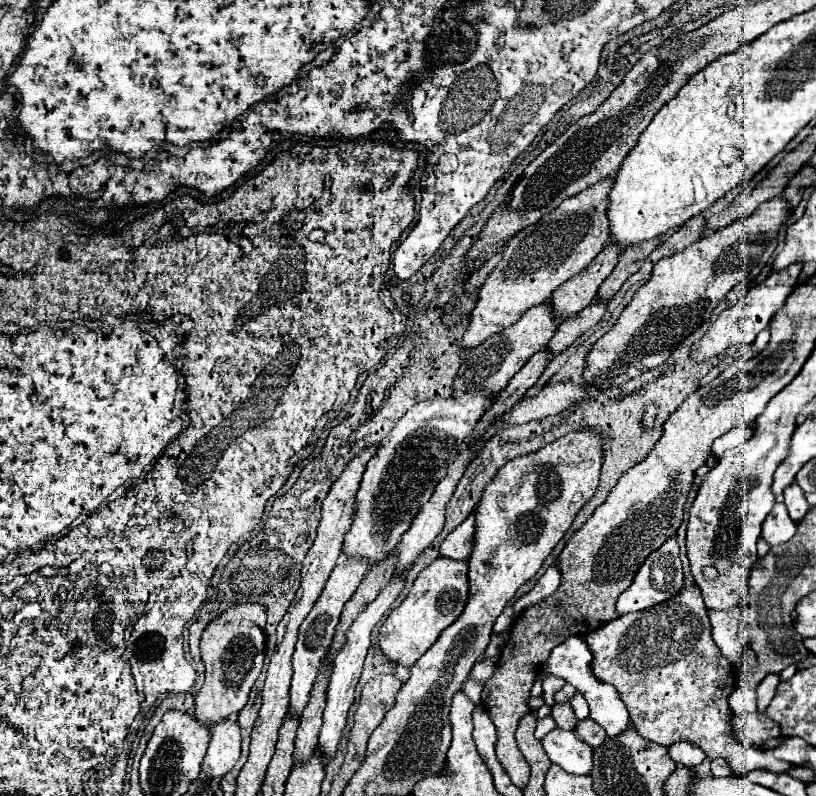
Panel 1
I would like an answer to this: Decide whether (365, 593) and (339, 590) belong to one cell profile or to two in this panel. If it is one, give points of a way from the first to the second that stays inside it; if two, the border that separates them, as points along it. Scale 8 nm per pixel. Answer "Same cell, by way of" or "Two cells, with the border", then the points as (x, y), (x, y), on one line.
Two cells, with the border (327, 658), (342, 609), (348, 602), (348, 599), (356, 592), (368, 569)

